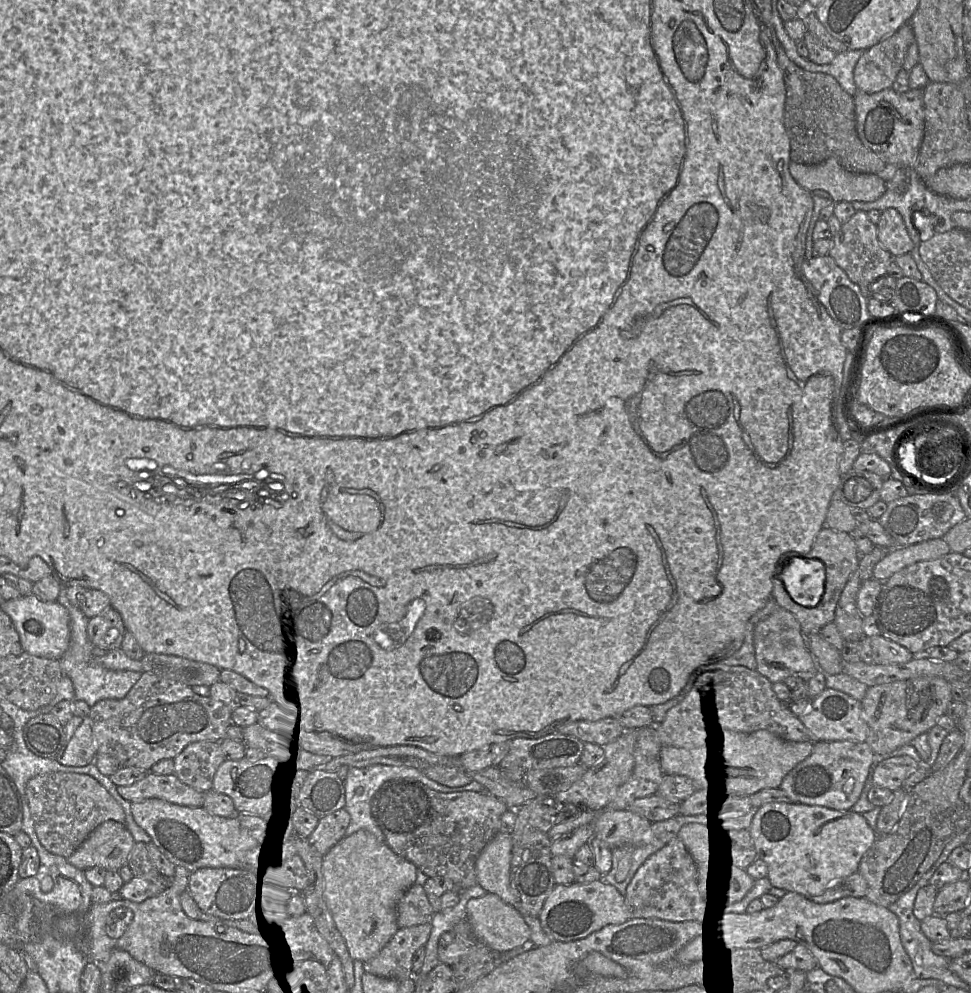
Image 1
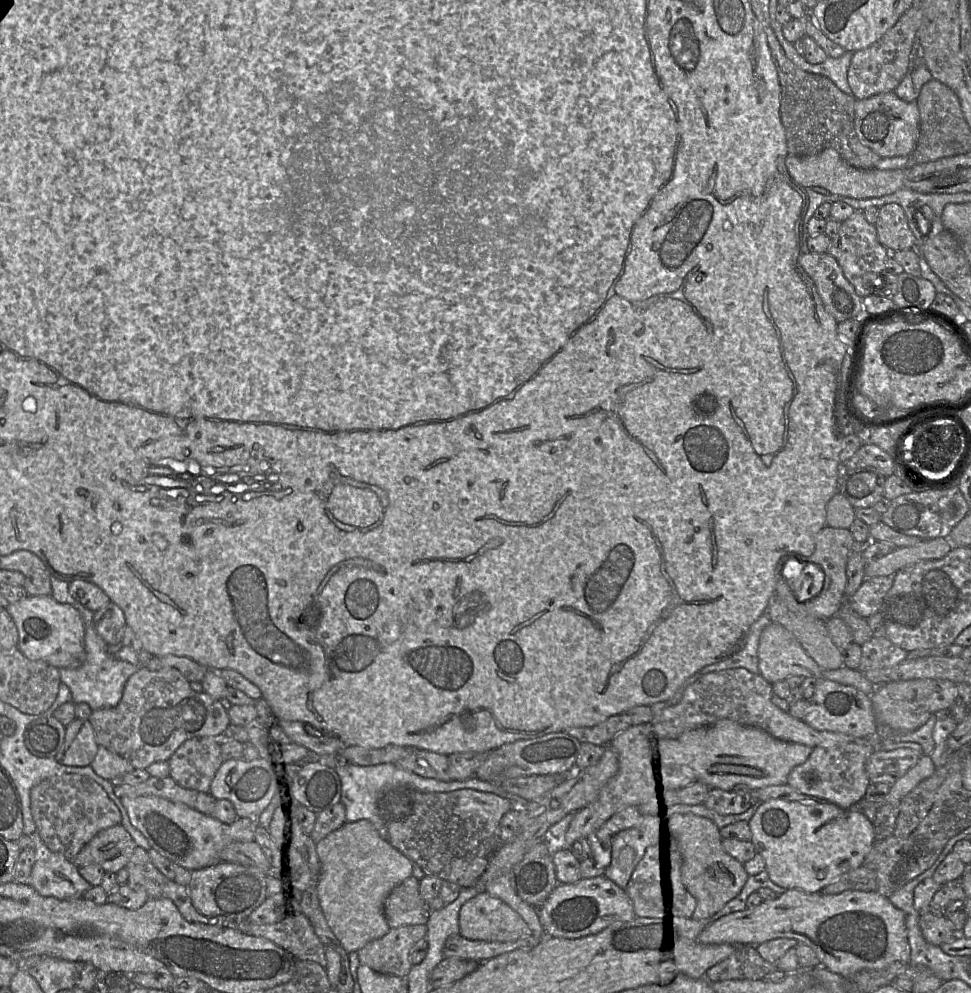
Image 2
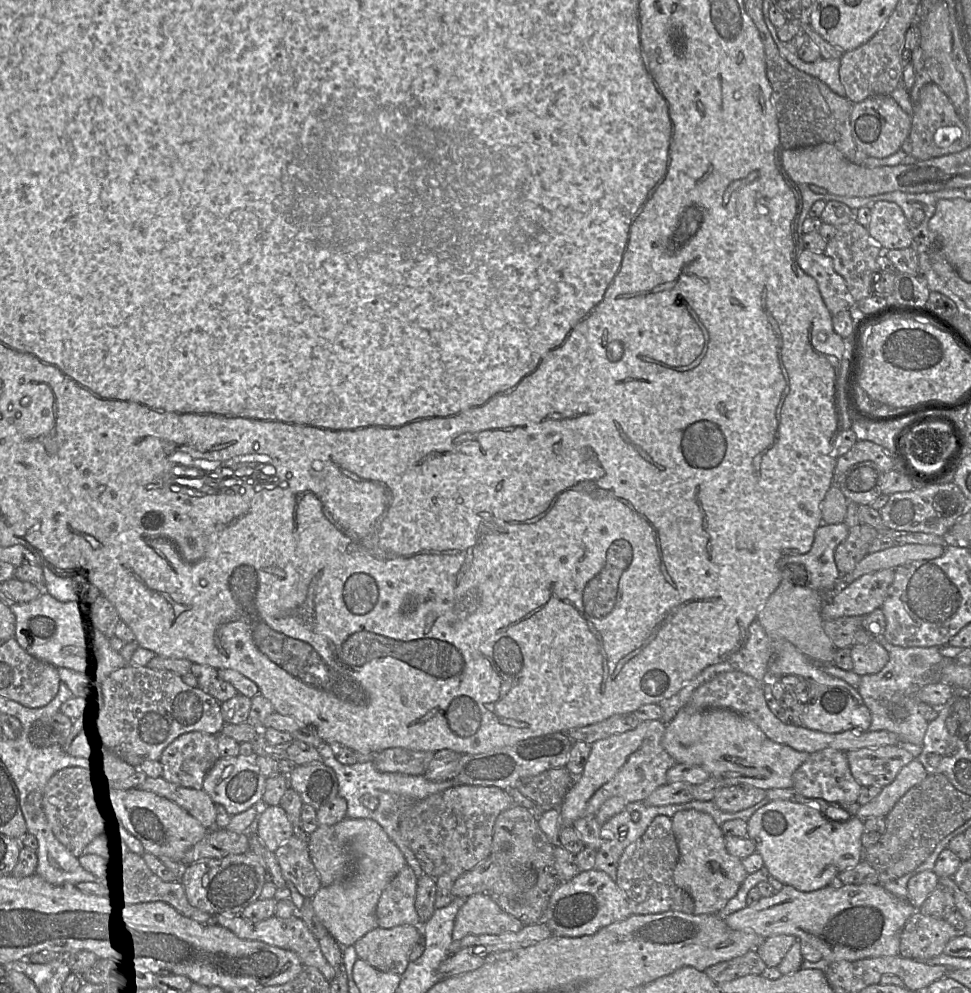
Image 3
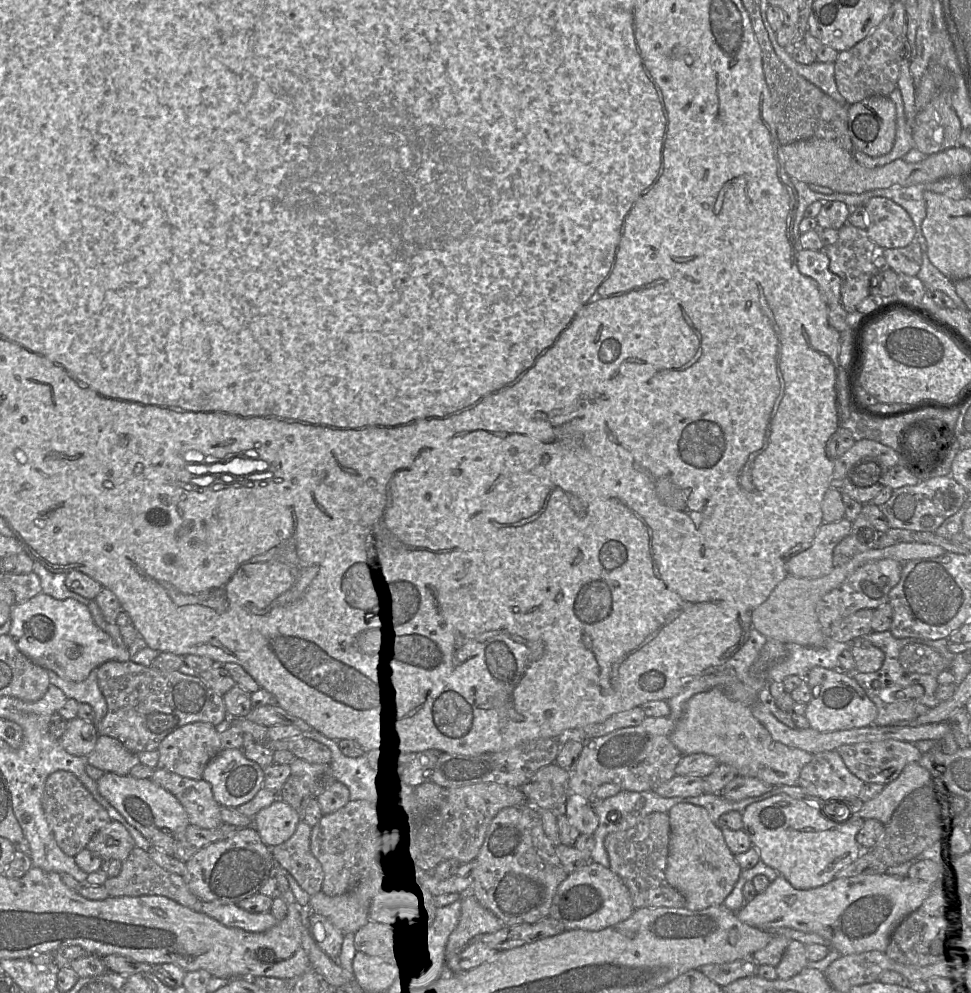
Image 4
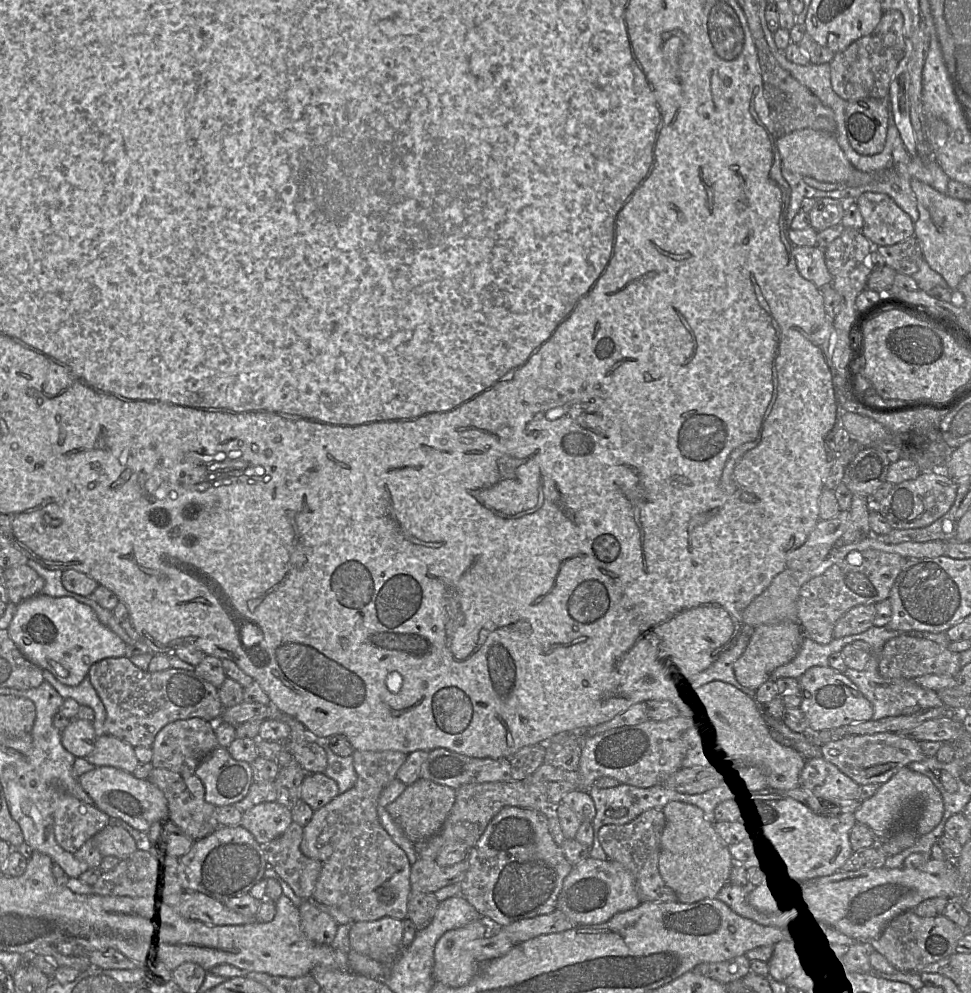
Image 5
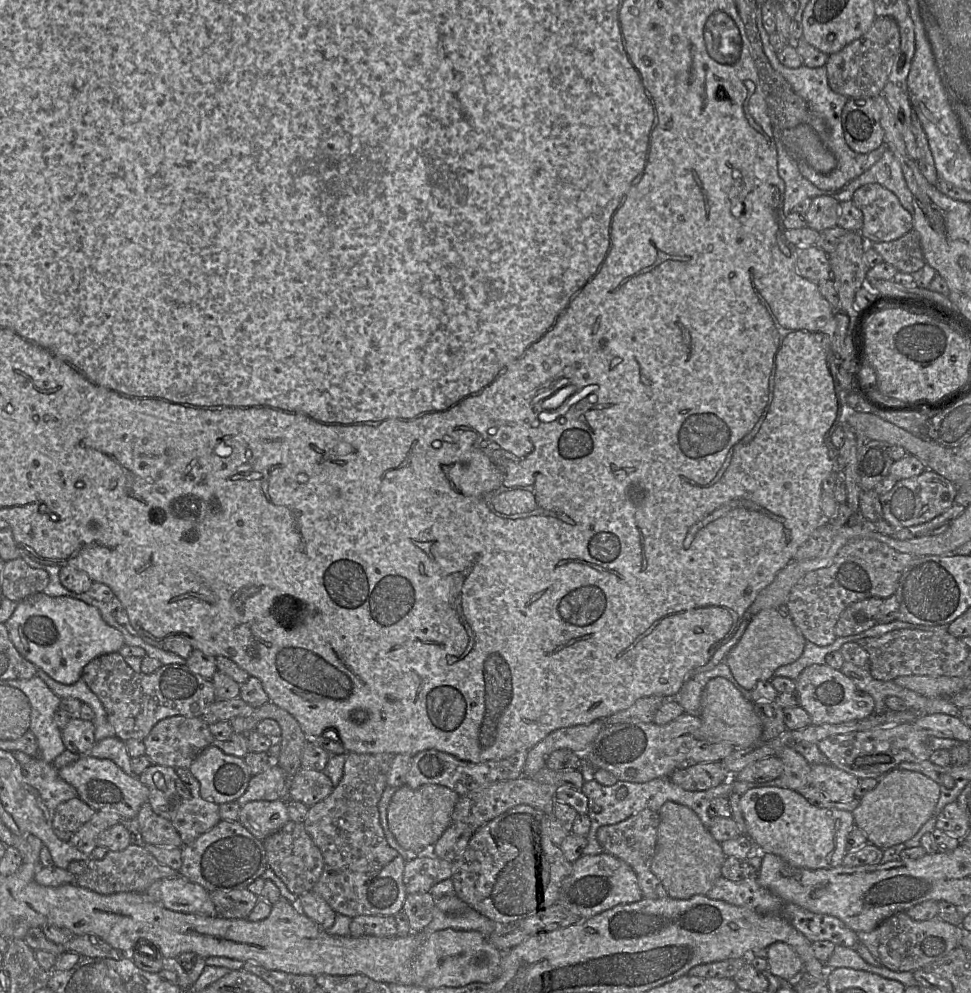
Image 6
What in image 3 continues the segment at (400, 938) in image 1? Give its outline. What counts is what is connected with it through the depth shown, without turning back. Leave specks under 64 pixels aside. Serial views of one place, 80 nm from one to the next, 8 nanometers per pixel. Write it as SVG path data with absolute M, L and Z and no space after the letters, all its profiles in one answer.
M419 925L378 926L359 938L354 947L358 957L376 969L401 975L410 962L412 948L420 936Z

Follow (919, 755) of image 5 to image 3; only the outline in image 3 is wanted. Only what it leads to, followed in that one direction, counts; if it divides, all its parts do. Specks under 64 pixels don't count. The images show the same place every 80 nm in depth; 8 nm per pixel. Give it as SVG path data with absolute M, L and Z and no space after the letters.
M898 745L862 748L846 752L851 773L862 787L885 787L915 758Z

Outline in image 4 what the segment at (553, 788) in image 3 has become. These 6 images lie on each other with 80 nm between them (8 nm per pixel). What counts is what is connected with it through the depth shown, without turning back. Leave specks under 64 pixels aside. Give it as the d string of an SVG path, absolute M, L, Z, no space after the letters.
M556 763L538 770L520 788L539 810L562 810L569 793L571 773Z

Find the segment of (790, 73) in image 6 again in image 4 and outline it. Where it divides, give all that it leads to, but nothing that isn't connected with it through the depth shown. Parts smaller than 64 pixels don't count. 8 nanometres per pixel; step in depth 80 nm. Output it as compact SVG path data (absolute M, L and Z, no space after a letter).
M767 17L765 20L762 18L762 21L776 55L788 68L817 86L835 101L841 104L846 104L846 100L838 91L835 82L834 62L822 63L815 61L811 64L800 64L794 61L789 52L778 44L776 32L771 28L769 22L767 21Z

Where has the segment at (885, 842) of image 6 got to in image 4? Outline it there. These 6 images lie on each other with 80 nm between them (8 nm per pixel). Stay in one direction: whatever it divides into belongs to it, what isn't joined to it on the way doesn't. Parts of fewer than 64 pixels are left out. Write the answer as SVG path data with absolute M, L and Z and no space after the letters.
M917 762L907 764L898 777L886 784L881 792L865 802L857 812L859 818L876 819L886 825L903 799L931 780L931 774Z

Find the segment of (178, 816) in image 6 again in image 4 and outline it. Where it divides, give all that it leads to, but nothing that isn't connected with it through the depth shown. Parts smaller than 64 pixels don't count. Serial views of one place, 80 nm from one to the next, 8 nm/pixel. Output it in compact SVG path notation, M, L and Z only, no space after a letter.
M158 768L150 779L179 800L191 825L214 829L223 823L221 805L215 800L211 786L205 780L186 778Z

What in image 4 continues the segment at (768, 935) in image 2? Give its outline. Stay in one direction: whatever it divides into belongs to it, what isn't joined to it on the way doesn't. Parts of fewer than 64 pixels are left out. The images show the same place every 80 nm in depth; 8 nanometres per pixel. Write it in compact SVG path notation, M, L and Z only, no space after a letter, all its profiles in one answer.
M884 874L857 875L849 878L834 878L830 882L806 890L794 888L782 875L770 882L762 893L736 912L738 919L750 926L763 930L786 927L807 933L815 933L829 942L829 947L841 955L860 954L869 951L885 953L892 932L910 913L916 911L922 902L938 889L936 878L933 880L912 880L909 877Z

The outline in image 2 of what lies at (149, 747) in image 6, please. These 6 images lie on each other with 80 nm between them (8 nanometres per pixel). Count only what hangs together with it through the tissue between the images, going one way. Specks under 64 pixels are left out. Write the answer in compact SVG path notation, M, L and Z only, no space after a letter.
M213 737L191 738L169 758L169 777L183 788L209 792L222 762L220 744Z

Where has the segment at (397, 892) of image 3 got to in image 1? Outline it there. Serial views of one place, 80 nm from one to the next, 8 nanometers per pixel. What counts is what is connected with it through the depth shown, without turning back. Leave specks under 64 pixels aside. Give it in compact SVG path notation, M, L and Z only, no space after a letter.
M415 883L400 898L396 906L399 928L430 923L434 911L423 885Z

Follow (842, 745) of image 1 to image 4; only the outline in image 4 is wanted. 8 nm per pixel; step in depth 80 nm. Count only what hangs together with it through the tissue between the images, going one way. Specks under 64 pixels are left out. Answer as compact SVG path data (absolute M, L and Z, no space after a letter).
M836 751L814 754L803 767L798 785L812 797L824 801L857 799L865 783L854 776Z

